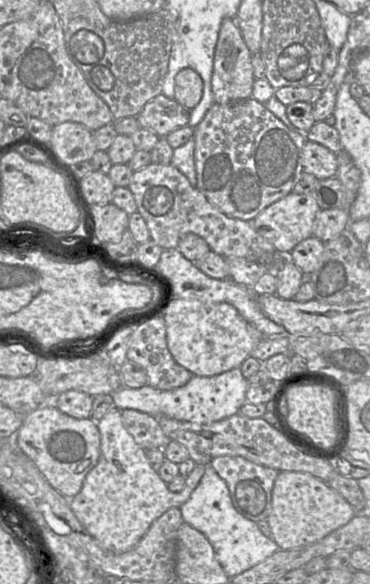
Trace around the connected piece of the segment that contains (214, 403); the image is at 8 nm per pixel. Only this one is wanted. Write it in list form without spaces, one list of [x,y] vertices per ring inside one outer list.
[[[238,367],[215,376],[193,376],[184,386],[173,390],[159,390],[149,385],[138,389],[122,386],[112,394],[113,406],[119,410],[134,409],[151,416],[167,416],[178,421],[208,424],[239,413],[246,403],[248,386],[248,380]]]

